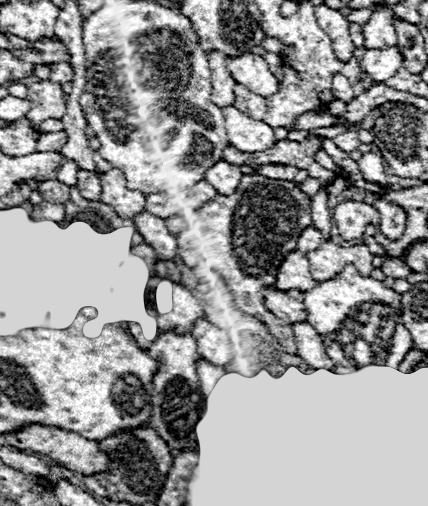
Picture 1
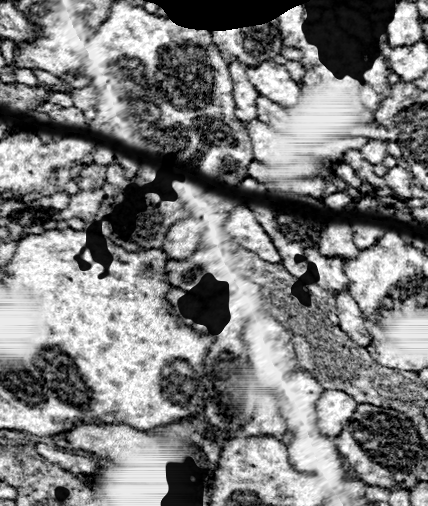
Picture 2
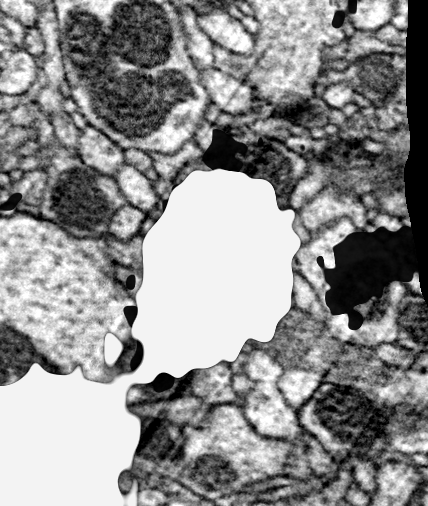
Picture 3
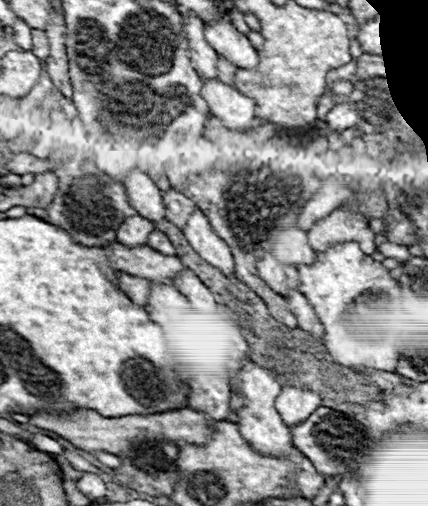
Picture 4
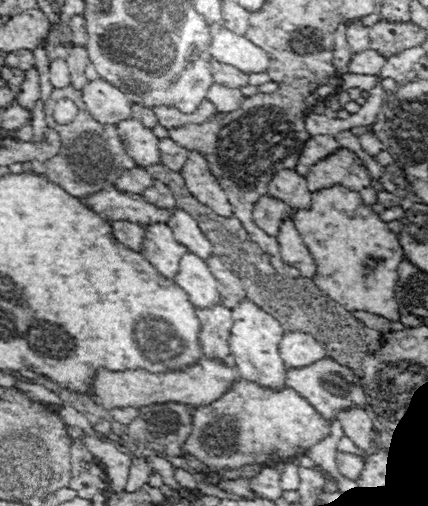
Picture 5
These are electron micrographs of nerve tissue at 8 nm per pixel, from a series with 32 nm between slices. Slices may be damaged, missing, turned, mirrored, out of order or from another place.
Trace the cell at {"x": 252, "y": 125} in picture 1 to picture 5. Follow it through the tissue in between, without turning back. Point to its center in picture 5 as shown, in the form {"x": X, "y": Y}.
{"x": 226, "y": 46}

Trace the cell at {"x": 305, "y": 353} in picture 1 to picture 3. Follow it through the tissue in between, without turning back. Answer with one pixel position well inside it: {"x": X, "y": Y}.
{"x": 306, "y": 300}

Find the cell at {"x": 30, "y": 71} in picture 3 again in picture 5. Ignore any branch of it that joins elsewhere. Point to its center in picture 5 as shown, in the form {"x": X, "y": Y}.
{"x": 22, "y": 32}

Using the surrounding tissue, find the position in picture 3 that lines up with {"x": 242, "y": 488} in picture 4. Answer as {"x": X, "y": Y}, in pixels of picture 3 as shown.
{"x": 250, "y": 469}

